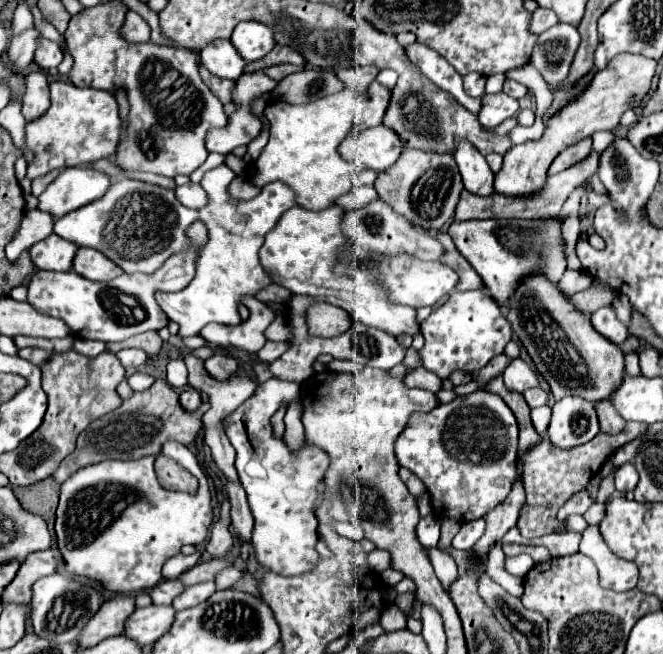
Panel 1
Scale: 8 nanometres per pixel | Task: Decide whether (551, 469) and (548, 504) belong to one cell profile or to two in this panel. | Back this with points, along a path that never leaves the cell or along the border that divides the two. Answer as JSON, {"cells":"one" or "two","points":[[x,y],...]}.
{"cells":"one","points":[[552,487]]}

